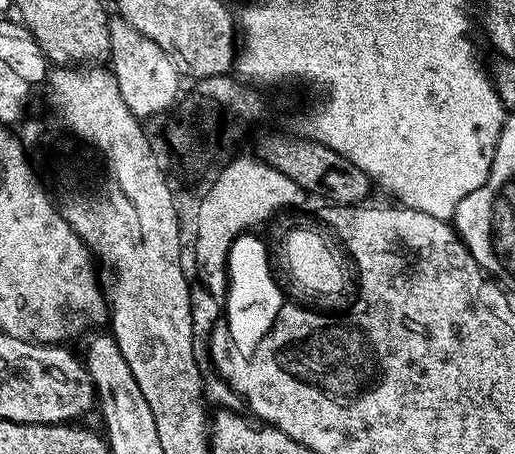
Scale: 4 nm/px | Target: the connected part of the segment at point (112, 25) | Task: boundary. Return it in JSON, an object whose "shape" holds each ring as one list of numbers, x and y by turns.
{"shape":[[116,17,109,22,110,45,108,46,108,55,110,70,113,77,118,81,118,93,122,93,122,101,126,101,126,109,134,113,137,119,148,121,151,115,160,115,163,111,168,111,176,103,176,98,180,95,180,82,182,76,180,70,134,25,125,23,123,19]]}

